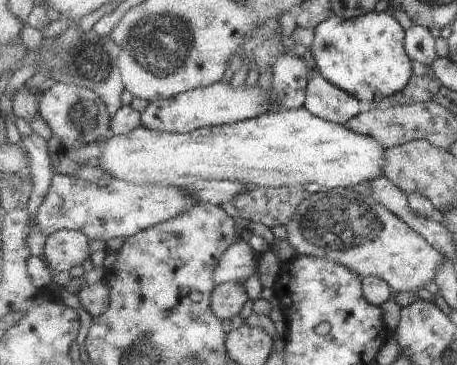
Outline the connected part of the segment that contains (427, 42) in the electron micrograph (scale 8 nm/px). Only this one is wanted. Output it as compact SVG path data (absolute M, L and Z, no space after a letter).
M415 24L406 29L405 49L413 61L431 67L439 57L435 53L435 38L429 28Z

